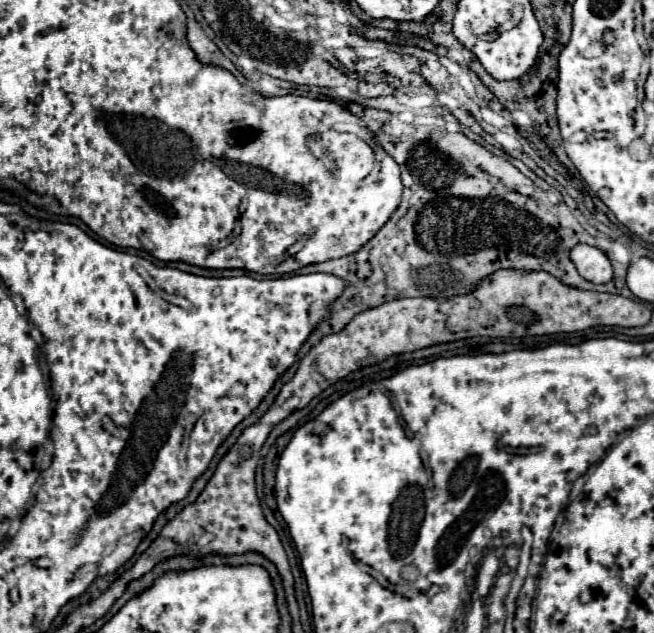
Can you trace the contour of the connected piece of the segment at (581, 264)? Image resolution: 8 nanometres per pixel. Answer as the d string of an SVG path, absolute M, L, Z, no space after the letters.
M578 243L570 251L570 259L578 273L592 283L608 283L612 279L612 265L608 257L592 245Z

